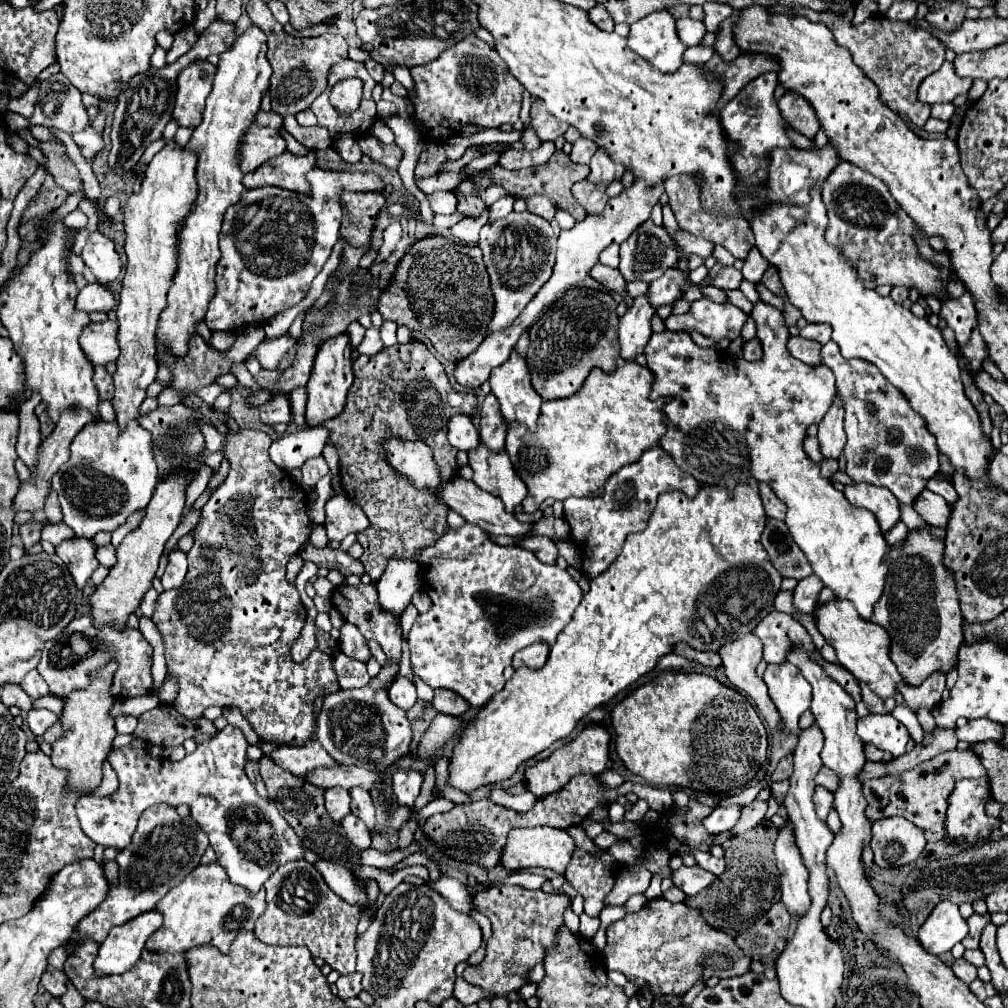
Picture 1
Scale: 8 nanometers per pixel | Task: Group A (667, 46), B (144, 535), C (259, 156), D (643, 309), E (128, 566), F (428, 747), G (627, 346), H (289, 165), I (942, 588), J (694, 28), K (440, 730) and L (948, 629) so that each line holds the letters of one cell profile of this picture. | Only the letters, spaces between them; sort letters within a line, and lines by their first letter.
A
B E
C
D G
F K
H
I L
J

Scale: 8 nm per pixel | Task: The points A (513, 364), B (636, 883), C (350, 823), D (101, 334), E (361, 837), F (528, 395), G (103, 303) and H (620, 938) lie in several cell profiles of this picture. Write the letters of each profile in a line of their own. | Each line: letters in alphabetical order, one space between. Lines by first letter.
A F
B
C E
D
G
H

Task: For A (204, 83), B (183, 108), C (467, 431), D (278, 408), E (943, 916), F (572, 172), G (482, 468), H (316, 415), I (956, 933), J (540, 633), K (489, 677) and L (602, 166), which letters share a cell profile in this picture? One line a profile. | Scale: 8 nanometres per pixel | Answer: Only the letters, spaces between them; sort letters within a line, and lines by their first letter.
A B
C
D
E I
F
G
H
J K
L

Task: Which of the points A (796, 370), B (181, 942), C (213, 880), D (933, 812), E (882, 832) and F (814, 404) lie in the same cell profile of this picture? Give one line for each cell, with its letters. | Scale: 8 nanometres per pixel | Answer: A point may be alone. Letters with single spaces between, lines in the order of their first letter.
A F
B C
D
E

